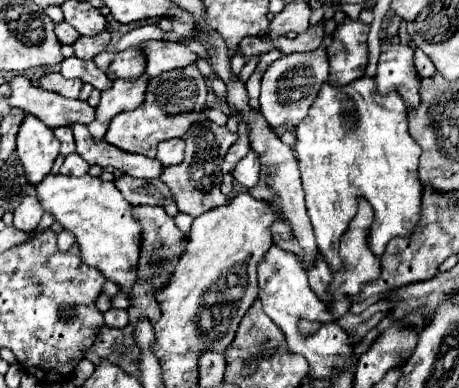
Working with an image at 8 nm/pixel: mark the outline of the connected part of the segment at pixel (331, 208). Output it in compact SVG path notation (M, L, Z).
M366 74L340 88L324 82L314 104L310 106L308 116L296 128L294 150L298 162L302 164L302 188L306 192L306 206L314 226L318 250L332 270L340 268L338 242L356 214L356 198L364 196L374 208L376 220L370 230L370 248L376 256L384 254L390 238L408 236L416 228L422 198L422 184L418 180L418 158L422 150L408 132L406 104L398 92L388 92L386 96L380 94L376 88L376 78Z

